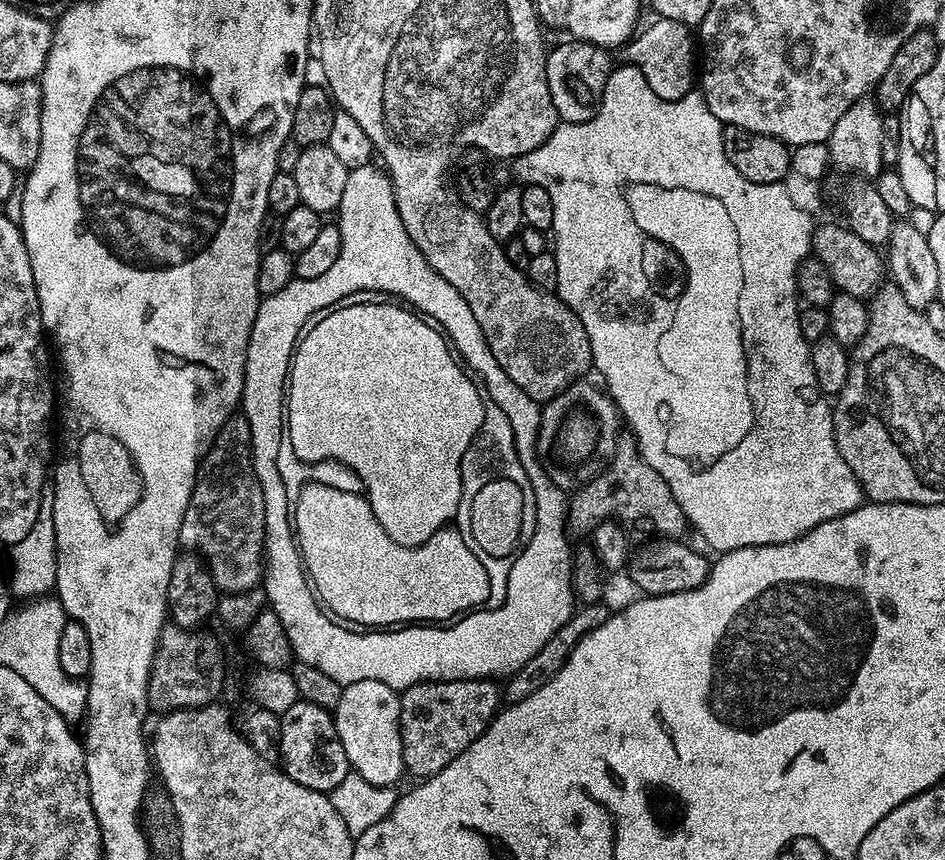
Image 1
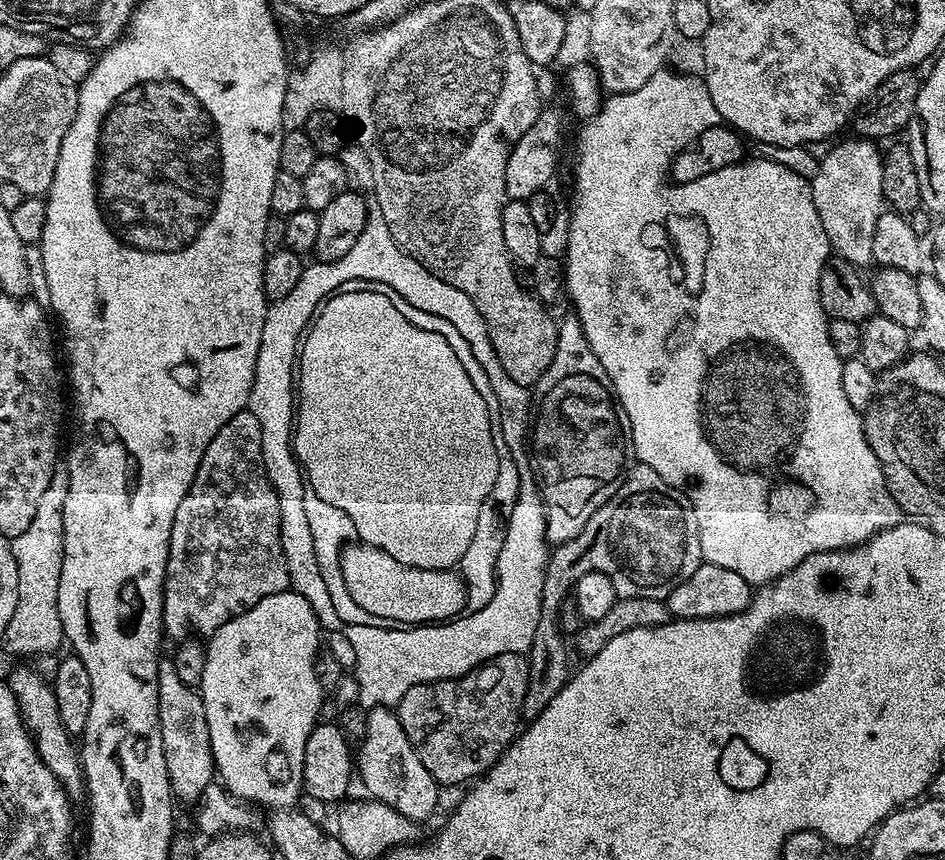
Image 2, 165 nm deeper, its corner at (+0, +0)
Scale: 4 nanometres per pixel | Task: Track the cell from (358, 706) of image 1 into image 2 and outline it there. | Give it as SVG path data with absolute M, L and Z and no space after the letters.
M373 708L368 712L366 734L356 752L356 770L359 781L361 778L373 799L394 806L394 810L413 822L424 822L438 802L440 785L422 765L395 711L389 708Z

